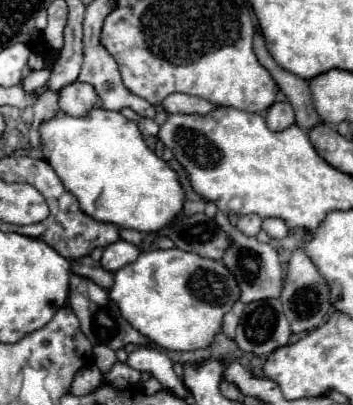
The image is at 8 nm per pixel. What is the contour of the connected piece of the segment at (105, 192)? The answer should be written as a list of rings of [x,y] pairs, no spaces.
[[[94,107],[92,111],[88,111],[86,117],[56,115],[48,121],[42,121],[38,131],[44,159],[50,163],[52,155],[52,169],[56,171],[64,187],[80,201],[82,211],[96,221],[136,229],[142,233],[154,233],[180,213],[184,203],[184,191],[178,175],[168,167],[164,159],[160,159],[154,151],[146,147],[136,123],[126,119],[122,113]]]

